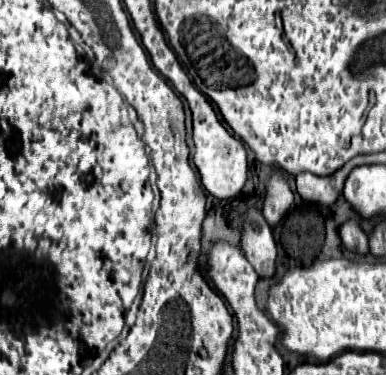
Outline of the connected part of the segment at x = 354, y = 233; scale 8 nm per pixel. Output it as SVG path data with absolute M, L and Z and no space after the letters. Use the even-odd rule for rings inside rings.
M346 220L342 226L340 226L340 238L342 238L342 244L348 248L348 250L356 250L360 254L366 254L368 252L368 236L366 232L360 228L358 220Z

